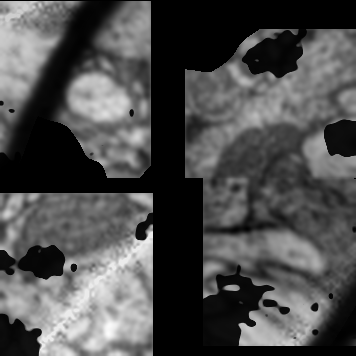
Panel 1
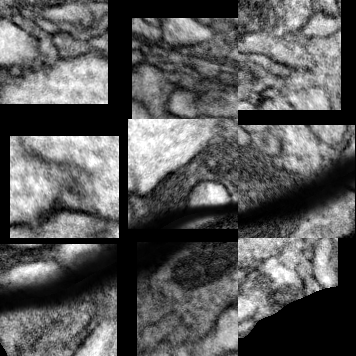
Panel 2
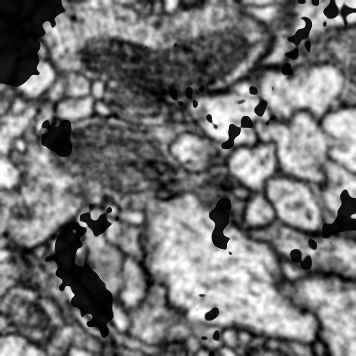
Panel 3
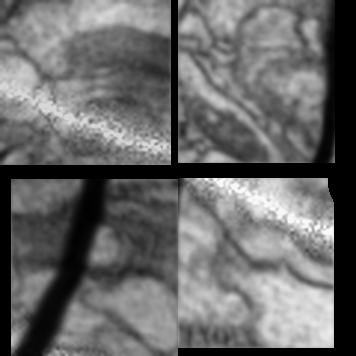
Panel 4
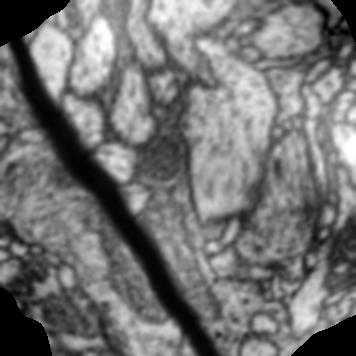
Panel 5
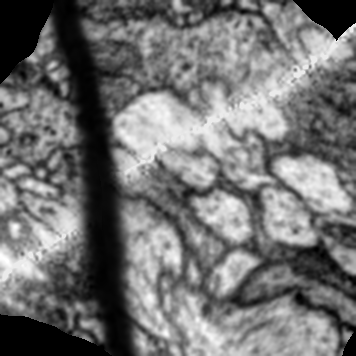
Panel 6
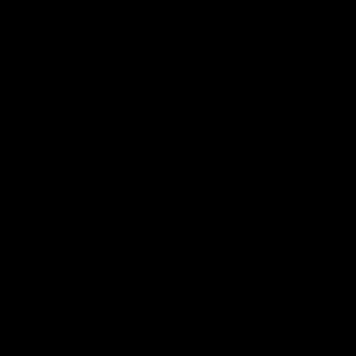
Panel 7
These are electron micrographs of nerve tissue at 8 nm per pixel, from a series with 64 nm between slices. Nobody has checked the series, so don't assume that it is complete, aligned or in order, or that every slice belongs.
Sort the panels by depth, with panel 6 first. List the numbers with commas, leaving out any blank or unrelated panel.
6, 1, 5, 4, 2, 3

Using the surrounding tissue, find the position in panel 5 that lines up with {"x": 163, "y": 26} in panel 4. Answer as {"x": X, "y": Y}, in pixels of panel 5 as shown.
{"x": 86, "y": 244}

